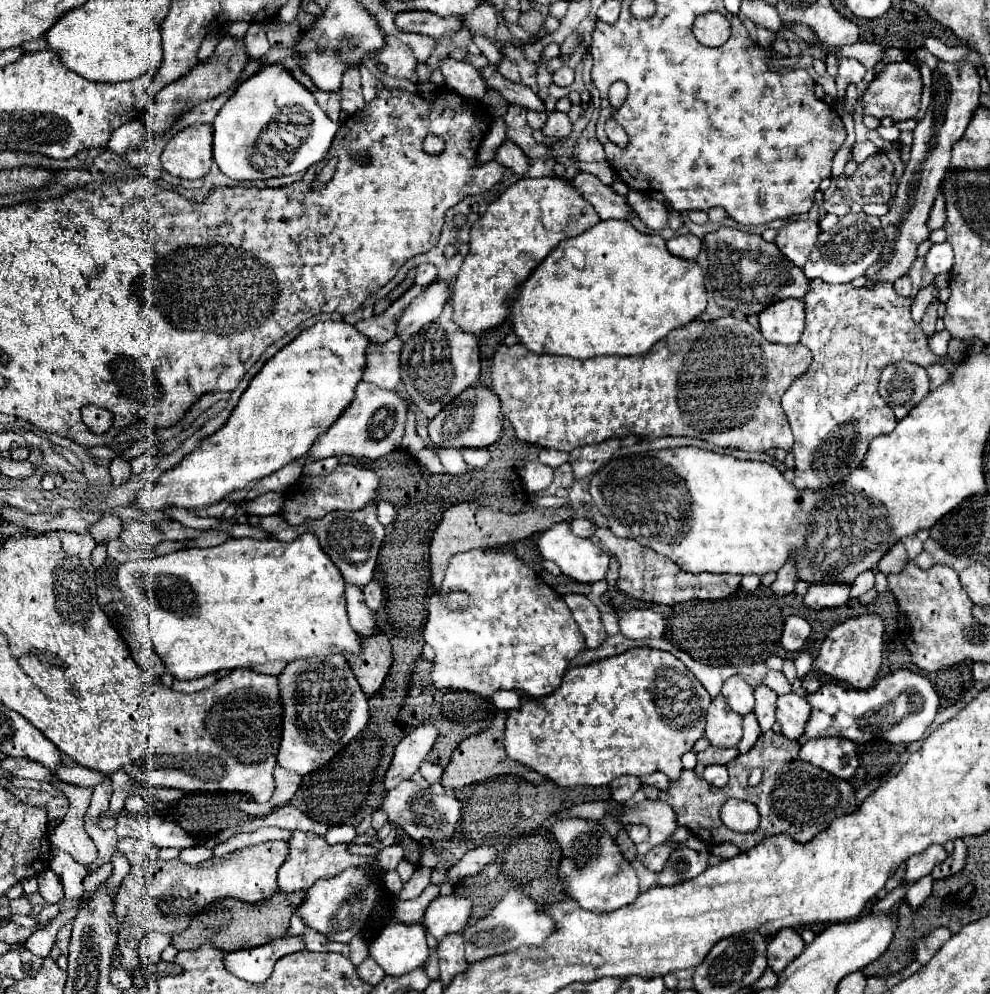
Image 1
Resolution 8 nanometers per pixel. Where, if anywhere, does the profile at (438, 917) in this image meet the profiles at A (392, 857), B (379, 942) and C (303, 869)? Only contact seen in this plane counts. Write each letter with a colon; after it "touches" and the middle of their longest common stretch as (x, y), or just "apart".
A: apart
B: touches (424, 928)
C: apart

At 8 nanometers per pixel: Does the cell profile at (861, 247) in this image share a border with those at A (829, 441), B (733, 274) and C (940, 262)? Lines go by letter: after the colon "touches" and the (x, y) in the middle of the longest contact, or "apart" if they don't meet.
A: touches (829, 282)
B: touches (804, 274)
C: apart

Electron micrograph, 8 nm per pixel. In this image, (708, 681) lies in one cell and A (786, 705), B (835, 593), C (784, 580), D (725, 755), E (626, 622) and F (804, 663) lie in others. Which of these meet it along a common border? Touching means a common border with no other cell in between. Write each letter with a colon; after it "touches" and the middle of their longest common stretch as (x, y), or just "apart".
A: apart
B: touches (823, 608)
C: touches (777, 594)
D: apart
E: touches (666, 628)
F: touches (809, 653)

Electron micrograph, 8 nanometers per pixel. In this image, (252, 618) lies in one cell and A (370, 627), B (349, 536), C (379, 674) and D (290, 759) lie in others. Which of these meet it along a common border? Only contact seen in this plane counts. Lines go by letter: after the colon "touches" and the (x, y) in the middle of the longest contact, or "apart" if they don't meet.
A: touches (347, 613)
B: touches (320, 546)
C: touches (356, 653)
D: touches (314, 657)

